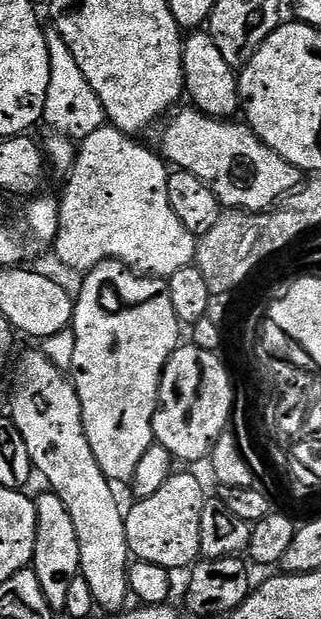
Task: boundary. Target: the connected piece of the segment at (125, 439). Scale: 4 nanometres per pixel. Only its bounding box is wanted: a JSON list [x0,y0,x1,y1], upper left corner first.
[68,259,184,482]

